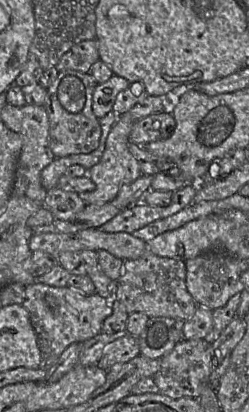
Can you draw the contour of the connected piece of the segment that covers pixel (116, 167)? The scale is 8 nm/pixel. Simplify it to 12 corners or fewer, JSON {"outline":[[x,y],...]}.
{"outline":[[118,116],[100,161],[88,170],[86,204],[112,202],[142,175],[129,151],[134,123]]}

